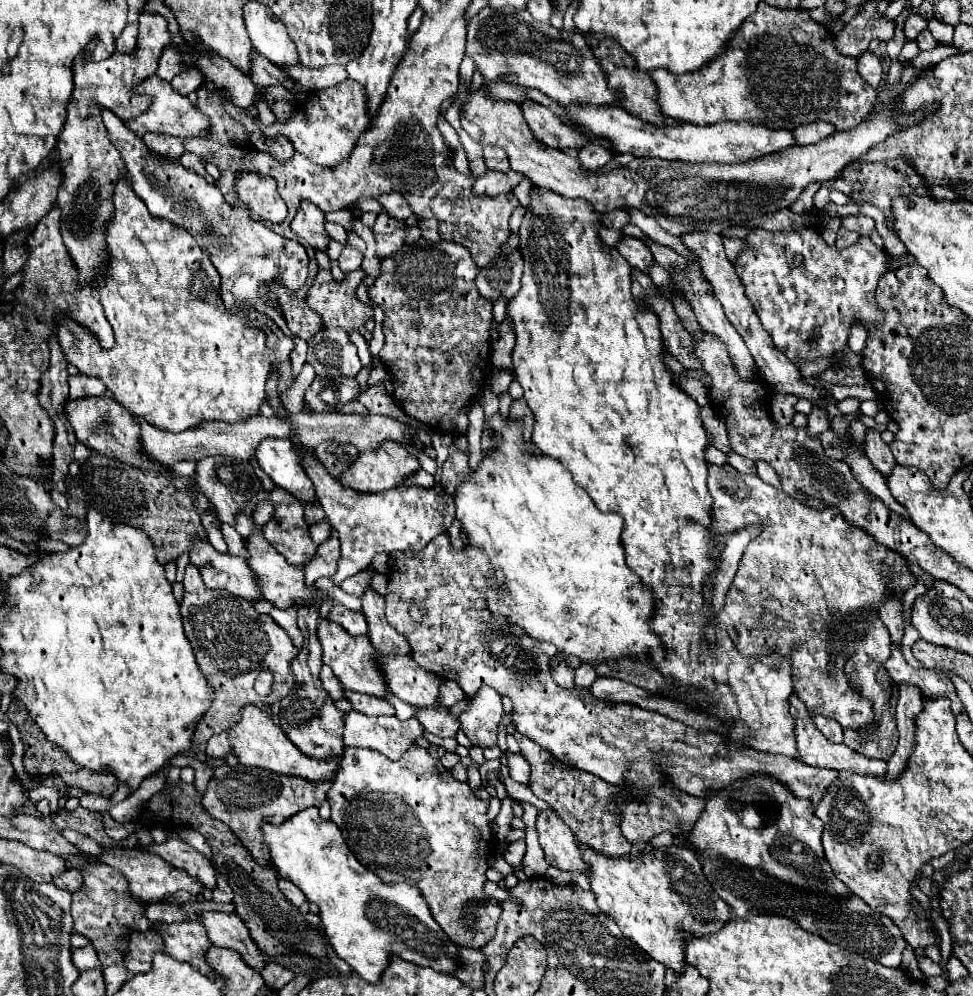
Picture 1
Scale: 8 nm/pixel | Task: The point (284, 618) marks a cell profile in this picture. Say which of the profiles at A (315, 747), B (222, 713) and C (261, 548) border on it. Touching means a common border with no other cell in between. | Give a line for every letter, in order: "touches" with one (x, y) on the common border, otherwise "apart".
A: touches (299, 628)
B: touches (284, 630)
C: touches (286, 608)

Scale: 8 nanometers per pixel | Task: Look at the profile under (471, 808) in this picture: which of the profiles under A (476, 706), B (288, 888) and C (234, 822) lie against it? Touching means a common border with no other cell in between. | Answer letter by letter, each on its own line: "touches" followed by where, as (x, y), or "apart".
A: apart
B: apart
C: touches (328, 790)

